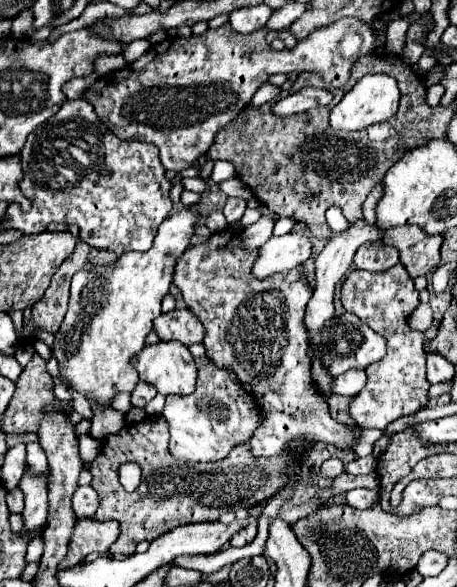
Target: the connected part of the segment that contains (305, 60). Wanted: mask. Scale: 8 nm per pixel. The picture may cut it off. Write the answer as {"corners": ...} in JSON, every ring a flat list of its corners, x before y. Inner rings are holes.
{"corners":[[343,17,327,27,319,27,305,39,297,41,293,49,275,51,267,45,265,37,267,29,241,35,233,33,229,23,225,23,219,29,207,29,203,35,191,35,189,39,165,39,157,45,151,45,147,53,135,63,99,79,85,93,85,99,95,107,99,121,105,123,113,135,127,141,149,141,157,145,163,167,181,173,183,169,197,165,199,157,207,155,209,145,213,145,215,141,215,135,247,107,255,91,265,85,271,75,313,71,319,73,327,85,337,89,349,83,351,69,357,59,363,55,371,55,377,49,377,41,381,39,379,31,371,23,365,23,357,17]]}

